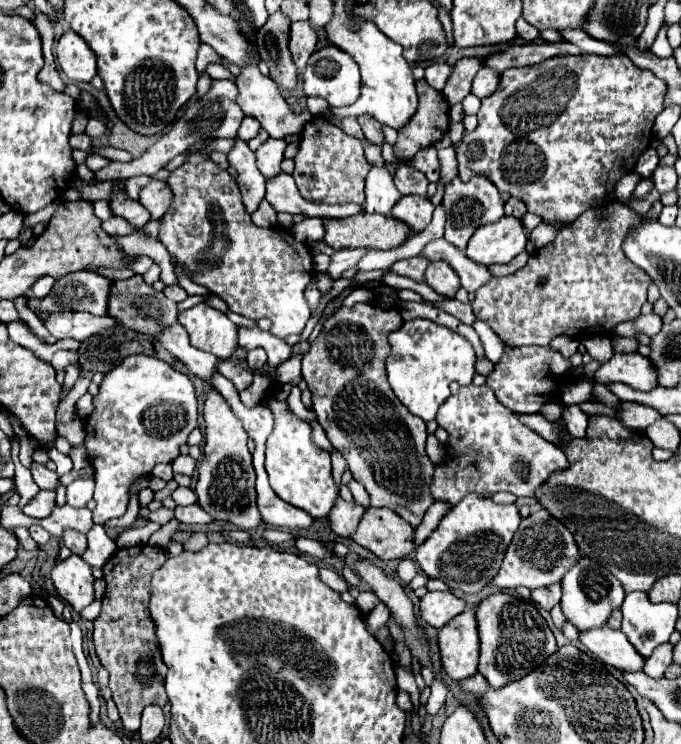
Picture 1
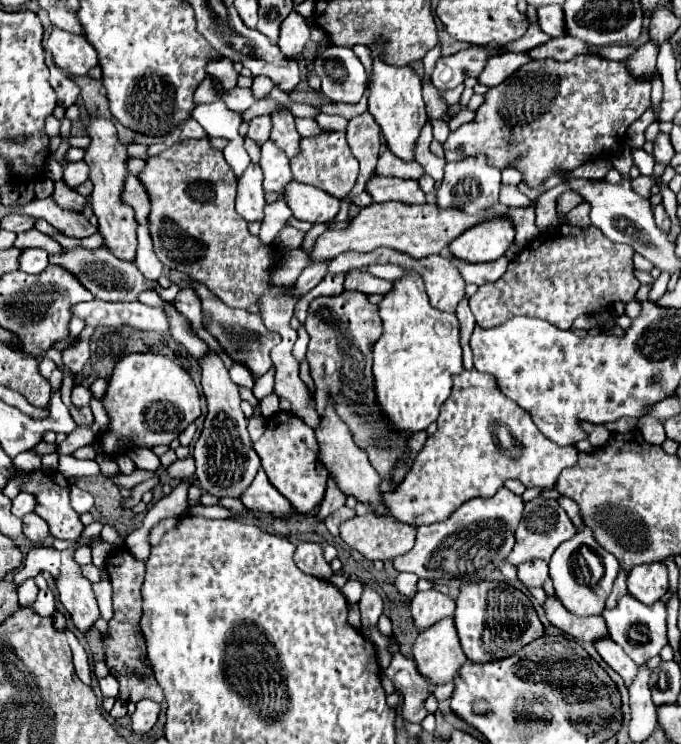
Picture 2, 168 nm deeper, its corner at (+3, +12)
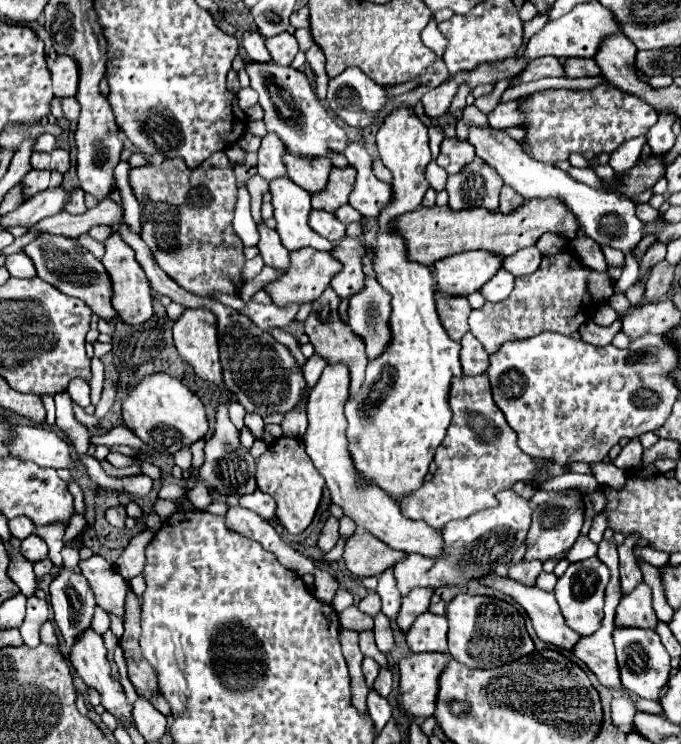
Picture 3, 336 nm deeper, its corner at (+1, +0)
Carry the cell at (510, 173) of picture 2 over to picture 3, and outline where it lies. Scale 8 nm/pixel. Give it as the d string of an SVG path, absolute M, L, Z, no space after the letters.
M472 126L468 142L474 144L476 154L500 174L504 184L514 188L524 200L532 200L532 198L558 198L558 200L562 200L574 212L578 224L582 228L586 226L586 236L590 236L600 246L616 248L628 256L632 252L632 248L642 240L642 226L644 224L638 220L638 216L634 212L636 206L628 196L618 196L616 192L594 190L594 188L574 180L568 172L530 158L520 148L520 144L516 144L516 140L512 140L508 134L504 134L500 130Z

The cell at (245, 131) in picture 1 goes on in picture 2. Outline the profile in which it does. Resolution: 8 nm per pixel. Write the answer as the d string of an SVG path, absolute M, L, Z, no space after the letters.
M256 116L250 120L250 128L248 128L248 138L254 140L258 146L262 146L264 142L270 140L270 130L272 130L272 118L270 116Z

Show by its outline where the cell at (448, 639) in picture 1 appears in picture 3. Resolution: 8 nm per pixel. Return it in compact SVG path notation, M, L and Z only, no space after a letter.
M424 652L400 660L400 706L412 716L430 716L436 710L436 690L440 672L452 660L450 654Z

